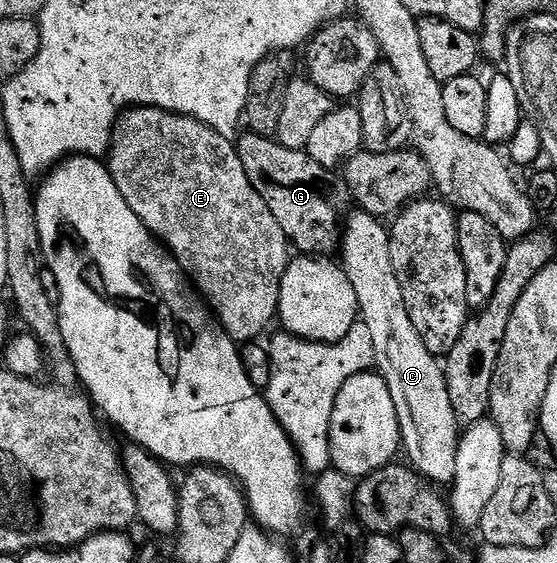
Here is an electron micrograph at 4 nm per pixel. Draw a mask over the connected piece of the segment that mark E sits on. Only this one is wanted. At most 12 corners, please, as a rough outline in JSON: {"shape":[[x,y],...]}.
{"shape":[[125,110],[106,165],[237,344],[290,243],[233,139]]}

